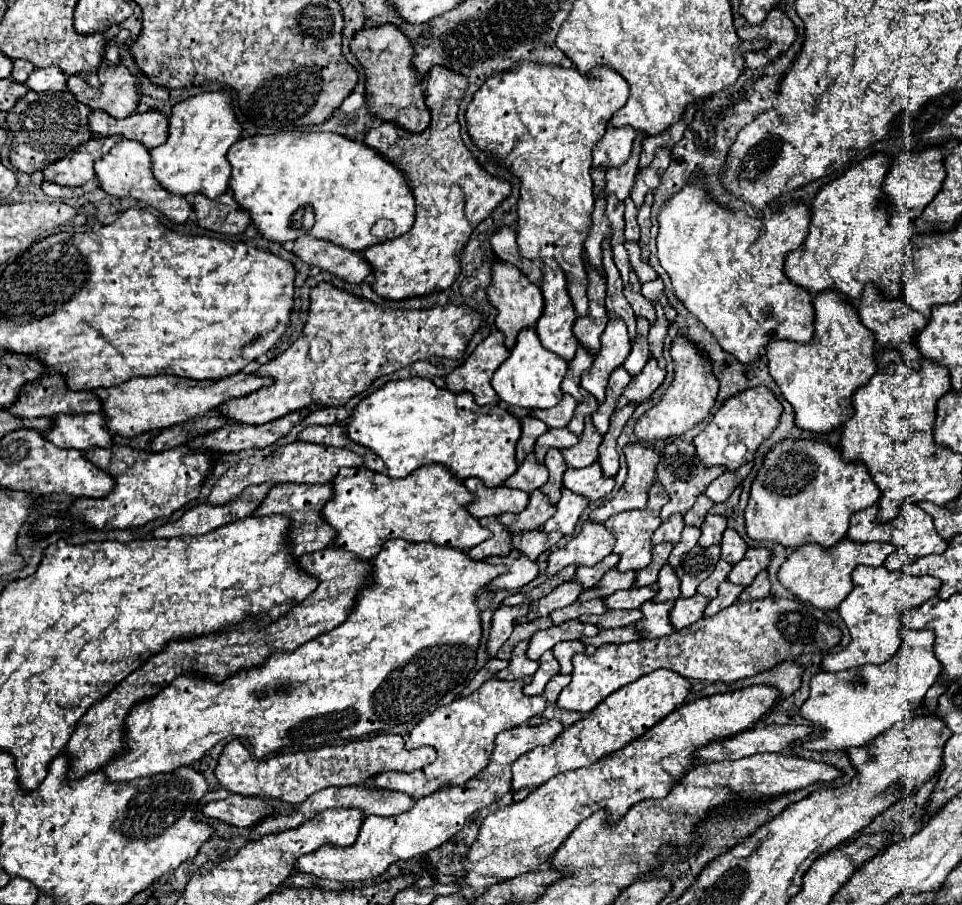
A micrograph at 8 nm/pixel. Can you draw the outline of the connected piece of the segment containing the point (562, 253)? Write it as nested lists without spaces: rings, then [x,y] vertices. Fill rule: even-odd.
[[[518,61],[512,69],[492,73],[474,93],[466,107],[468,135],[480,151],[492,153],[492,157],[510,169],[520,181],[518,199],[518,229],[516,239],[522,257],[542,261],[544,257],[556,259],[566,275],[566,287],[578,315],[588,313],[586,299],[586,269],[584,269],[584,237],[588,233],[588,221],[592,215],[592,149],[596,141],[606,133],[608,121],[624,105],[630,95],[630,87],[620,73],[608,67],[596,67],[590,75],[580,75],[576,67],[564,69],[560,65],[540,65],[532,61]]]

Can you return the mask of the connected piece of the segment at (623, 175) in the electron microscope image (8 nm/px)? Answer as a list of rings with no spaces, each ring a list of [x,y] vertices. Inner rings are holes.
[[[640,135],[634,139],[632,155],[624,165],[606,169],[606,193],[616,193],[620,201],[624,201],[630,195],[630,189],[634,185],[634,175],[638,171],[638,155],[640,155],[644,137],[646,135]]]

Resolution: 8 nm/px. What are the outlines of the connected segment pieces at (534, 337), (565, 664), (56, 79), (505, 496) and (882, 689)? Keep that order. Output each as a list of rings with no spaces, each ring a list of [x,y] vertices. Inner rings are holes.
[[[528,327],[518,333],[516,345],[510,351],[510,357],[496,369],[492,377],[492,387],[498,393],[500,401],[504,401],[506,405],[518,405],[526,409],[548,409],[548,407],[554,407],[564,395],[560,389],[560,383],[566,375],[566,369],[568,369],[568,363],[562,357],[544,349],[536,329]]]
[[[564,641],[564,643],[558,643],[554,645],[554,657],[558,659],[560,663],[560,673],[564,675],[570,675],[570,665],[572,665],[572,657],[576,653],[586,653],[586,655],[592,655],[596,651],[594,645],[584,645],[582,641]]]
[[[44,67],[44,69],[34,69],[24,85],[30,91],[64,91],[66,89],[66,75],[60,73],[56,67]]]
[[[504,485],[494,487],[492,495],[476,491],[474,493],[476,501],[470,503],[468,511],[472,515],[480,517],[488,517],[488,515],[502,515],[502,513],[520,513],[524,511],[524,507],[528,505],[530,495],[520,491],[520,489],[508,489]]]
[[[902,627],[900,639],[902,639],[902,643],[900,643],[898,653],[892,659],[888,659],[886,663],[860,665],[860,667],[854,667],[854,669],[838,671],[838,673],[822,671],[822,673],[818,673],[810,679],[810,697],[804,701],[800,713],[802,713],[804,719],[810,719],[814,723],[822,723],[824,735],[822,735],[822,739],[814,739],[814,741],[804,743],[804,749],[840,751],[840,749],[848,749],[848,747],[866,745],[876,735],[888,731],[892,725],[896,725],[900,719],[904,719],[914,707],[918,707],[924,701],[926,691],[934,685],[936,677],[942,671],[940,661],[936,659],[934,651],[932,651],[934,631],[930,631],[930,629],[916,631],[916,629],[910,629],[910,627]]]

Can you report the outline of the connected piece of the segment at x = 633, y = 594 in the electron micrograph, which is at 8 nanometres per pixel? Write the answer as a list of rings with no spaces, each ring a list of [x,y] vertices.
[[[630,587],[626,591],[616,591],[616,595],[606,597],[608,609],[638,609],[644,601],[654,599],[654,587]]]

